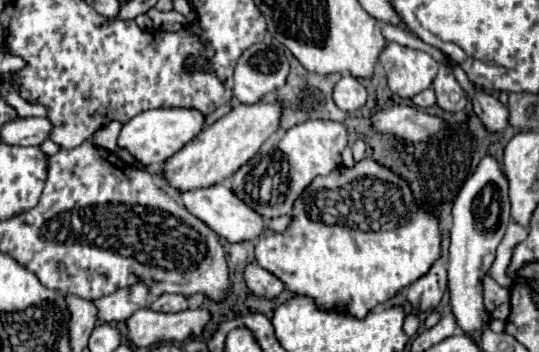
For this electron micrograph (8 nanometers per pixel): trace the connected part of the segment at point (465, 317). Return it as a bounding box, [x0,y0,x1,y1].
[448,156,510,336]

